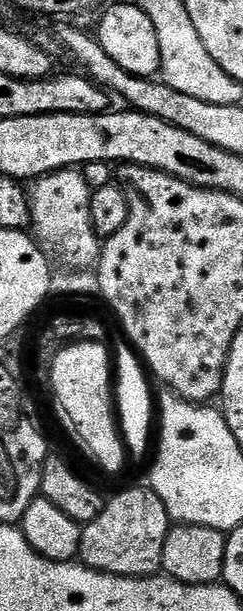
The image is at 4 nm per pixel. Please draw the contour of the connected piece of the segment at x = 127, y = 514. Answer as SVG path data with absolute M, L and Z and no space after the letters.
M143 486L108 497L97 518L83 526L79 545L82 565L119 578L150 578L162 571L165 540L173 523L161 496Z

